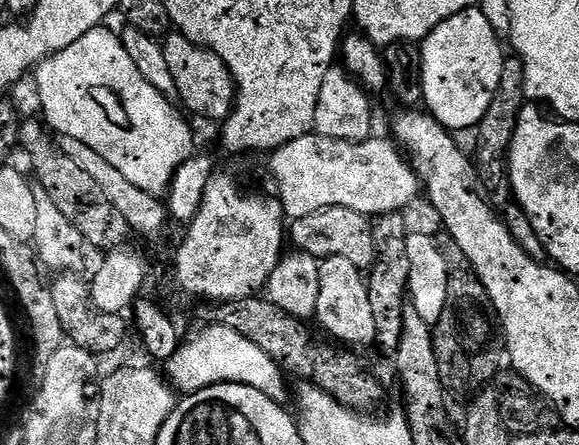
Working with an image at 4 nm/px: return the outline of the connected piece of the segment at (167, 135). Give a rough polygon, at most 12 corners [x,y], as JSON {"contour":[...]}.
{"contour":[[102,25],[37,64],[43,119],[160,196],[190,120]]}

